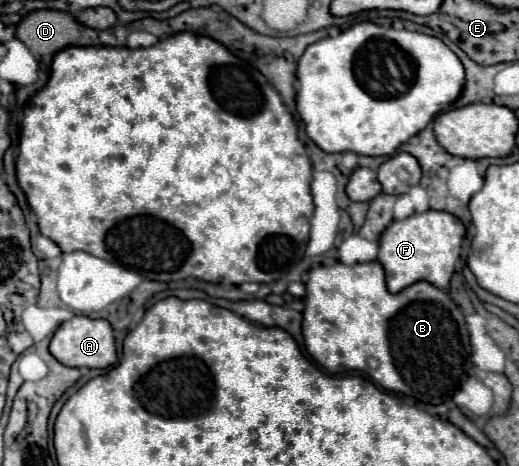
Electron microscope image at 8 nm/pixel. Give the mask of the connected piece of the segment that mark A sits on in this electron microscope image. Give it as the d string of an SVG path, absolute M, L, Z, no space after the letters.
M74 315L72 319L64 321L58 331L54 333L50 341L50 353L68 367L90 367L90 369L104 369L116 363L116 345L114 345L114 335L112 327L106 319L90 319L82 315Z

